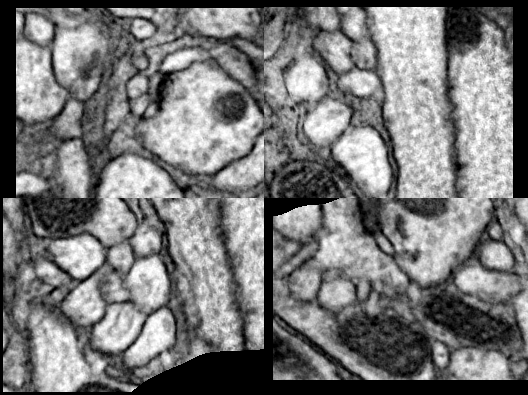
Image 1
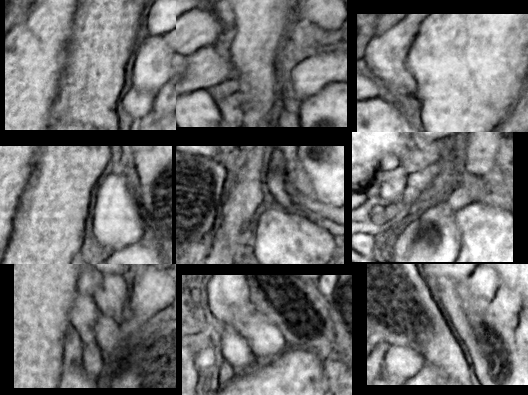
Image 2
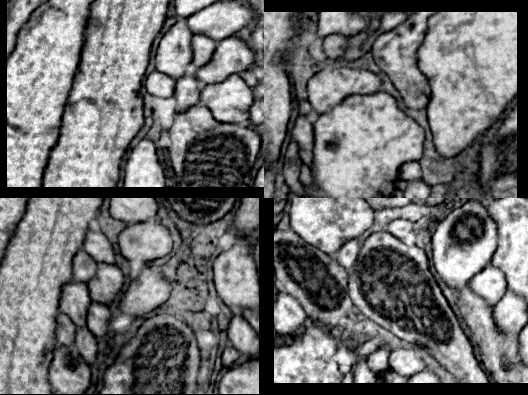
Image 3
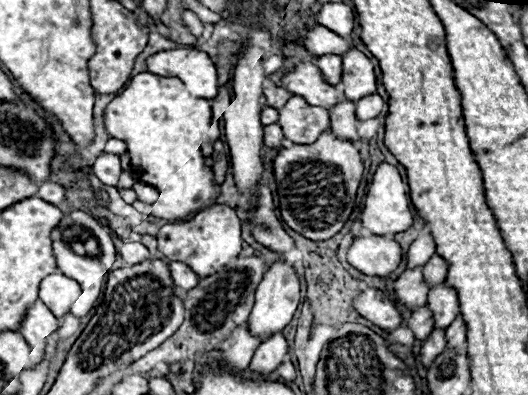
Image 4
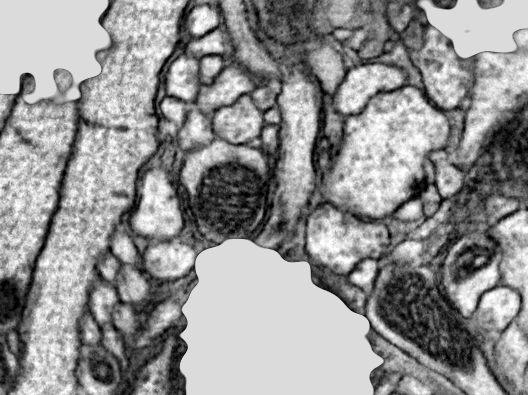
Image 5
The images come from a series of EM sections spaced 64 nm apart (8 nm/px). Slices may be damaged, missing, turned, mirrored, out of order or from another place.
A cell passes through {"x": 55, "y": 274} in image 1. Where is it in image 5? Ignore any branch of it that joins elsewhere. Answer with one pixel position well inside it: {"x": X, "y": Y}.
{"x": 270, "y": 136}

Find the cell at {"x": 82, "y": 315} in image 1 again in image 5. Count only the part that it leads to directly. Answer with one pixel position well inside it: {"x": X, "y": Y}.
{"x": 231, "y": 83}

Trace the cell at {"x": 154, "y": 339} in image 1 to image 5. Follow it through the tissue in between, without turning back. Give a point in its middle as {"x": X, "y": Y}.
{"x": 200, "y": 21}

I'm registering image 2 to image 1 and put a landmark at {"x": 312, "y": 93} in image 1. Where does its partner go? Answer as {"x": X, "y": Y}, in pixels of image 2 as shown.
{"x": 154, "y": 270}

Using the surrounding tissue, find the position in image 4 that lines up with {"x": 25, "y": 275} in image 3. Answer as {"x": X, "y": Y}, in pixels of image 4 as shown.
{"x": 491, "y": 285}

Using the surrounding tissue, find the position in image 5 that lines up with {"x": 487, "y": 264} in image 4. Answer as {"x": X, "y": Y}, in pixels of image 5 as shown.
{"x": 60, "y": 268}

